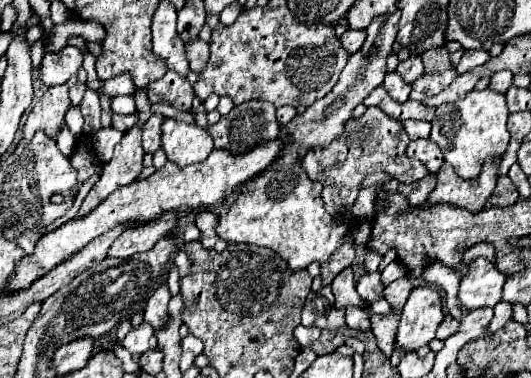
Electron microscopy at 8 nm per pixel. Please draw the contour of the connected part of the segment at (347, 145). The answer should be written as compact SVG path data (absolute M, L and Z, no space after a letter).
M367 107L367 111L359 119L351 119L345 125L345 131L329 145L325 151L309 151L301 159L301 167L313 181L323 183L323 203L327 213L333 217L337 225L345 225L349 229L357 229L357 217L353 215L351 201L357 199L361 191L361 181L375 173L385 171L399 183L417 183L429 175L429 169L418 160L406 155L409 137L405 137L403 127L397 119L385 115L379 107Z

